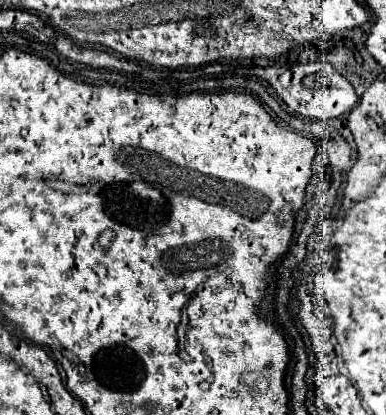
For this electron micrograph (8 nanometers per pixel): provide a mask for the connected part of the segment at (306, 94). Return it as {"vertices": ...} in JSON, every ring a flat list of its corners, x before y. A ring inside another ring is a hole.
{"vertices":[[314,61,314,63,306,63,306,65,296,65,292,67,292,83,290,87,282,87,278,81,278,67,258,67,254,71,258,77,266,79,276,93,280,95,280,99,288,105,288,109,298,115,298,117,308,117,308,119,334,119,340,117,342,113,348,113,354,109,354,105,358,103,358,95,354,91,354,87,348,83,348,79,344,79,328,61]]}

